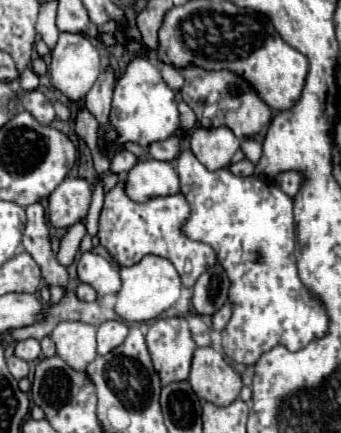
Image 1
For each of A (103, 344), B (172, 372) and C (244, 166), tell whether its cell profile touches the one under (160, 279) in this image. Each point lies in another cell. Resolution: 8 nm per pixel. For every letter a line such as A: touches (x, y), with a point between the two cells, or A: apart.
A: touches (124, 321)
B: touches (157, 318)
C: apart

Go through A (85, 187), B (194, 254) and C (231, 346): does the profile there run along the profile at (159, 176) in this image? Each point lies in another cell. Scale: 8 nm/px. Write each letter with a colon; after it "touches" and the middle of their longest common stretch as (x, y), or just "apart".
A: apart
B: touches (145, 200)
C: touches (178, 176)

